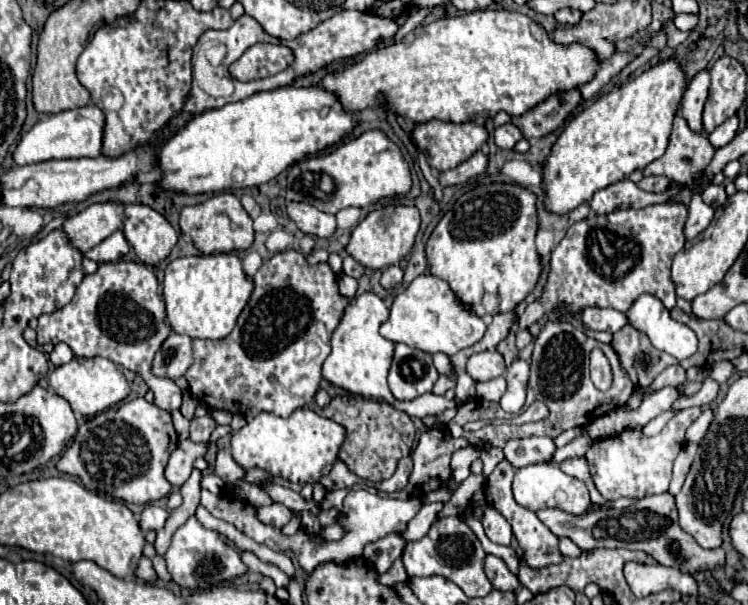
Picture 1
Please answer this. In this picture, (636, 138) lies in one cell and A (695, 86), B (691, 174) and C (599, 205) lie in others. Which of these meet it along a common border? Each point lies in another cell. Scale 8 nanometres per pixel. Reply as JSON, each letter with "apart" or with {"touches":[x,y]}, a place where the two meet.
{"A":{"touches":[683,96]},"B":{"touches":[667,144]},"C":{"touches":[605,187]}}

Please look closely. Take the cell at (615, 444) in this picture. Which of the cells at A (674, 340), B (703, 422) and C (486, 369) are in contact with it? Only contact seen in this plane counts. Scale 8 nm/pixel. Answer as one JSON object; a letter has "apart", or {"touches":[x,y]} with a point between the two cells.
{"A":"apart","B":{"touches":[691,424]},"C":"apart"}

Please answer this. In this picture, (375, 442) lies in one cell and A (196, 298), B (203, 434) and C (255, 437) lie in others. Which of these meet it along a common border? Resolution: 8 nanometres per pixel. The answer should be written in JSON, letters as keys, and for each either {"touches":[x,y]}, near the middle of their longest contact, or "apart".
{"A":"apart","B":"apart","C":{"touches":[339,425]}}

